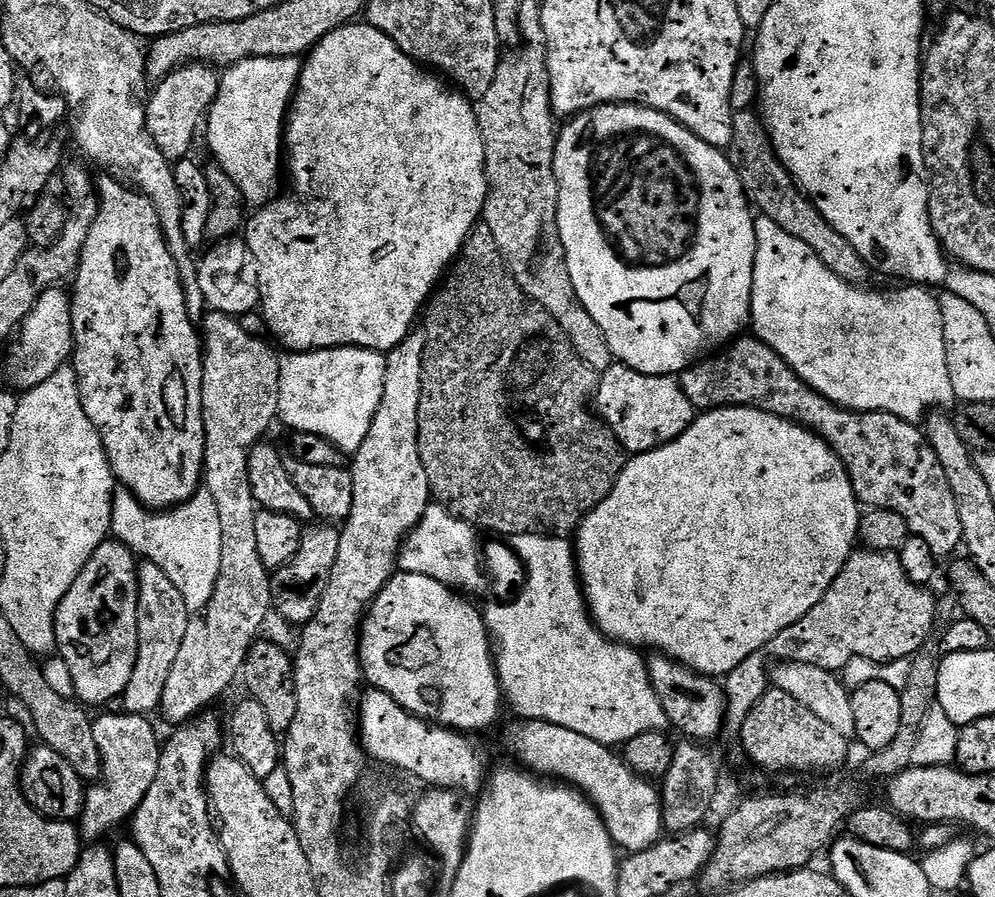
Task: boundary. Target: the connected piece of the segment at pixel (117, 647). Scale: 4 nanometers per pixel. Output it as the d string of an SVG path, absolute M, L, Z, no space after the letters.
M115 538L105 540L86 562L82 574L74 578L74 586L66 590L56 611L56 646L58 654L70 666L74 678L75 699L85 706L107 706L112 700L123 697L134 671L138 654L139 574L136 553Z

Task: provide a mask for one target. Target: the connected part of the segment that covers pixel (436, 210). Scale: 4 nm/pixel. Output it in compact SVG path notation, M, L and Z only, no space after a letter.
M367 22L342 25L326 34L326 38L307 53L300 71L300 87L296 90L286 124L286 148L292 151L292 193L281 195L253 211L246 224L246 239L260 267L262 311L269 333L280 339L281 349L284 347L289 353L316 352L320 348L368 348L372 352L391 352L414 331L415 324L412 323L415 320L417 323L442 277L459 257L469 234L481 223L490 185L477 109L463 91L451 92L443 79L435 80L431 75L435 76L411 60L391 37Z

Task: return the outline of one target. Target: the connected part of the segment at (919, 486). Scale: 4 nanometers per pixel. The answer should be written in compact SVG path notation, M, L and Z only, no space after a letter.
M752 334L697 360L679 373L678 379L692 405L701 413L714 408L757 408L816 432L842 458L856 498L865 509L881 508L902 514L909 533L928 543L937 558L951 557L951 552L961 547L964 535L954 490L946 482L946 470L942 470L938 454L934 454L927 436L917 425L889 412L852 412L840 408L818 394L773 348Z

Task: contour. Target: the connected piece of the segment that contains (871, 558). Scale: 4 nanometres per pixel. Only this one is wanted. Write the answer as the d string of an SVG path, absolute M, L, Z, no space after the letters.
M871 550L853 551L852 557L844 563L844 568L834 578L832 589L814 606L814 610L806 613L794 626L786 626L778 638L770 641L763 652L750 654L746 662L729 672L722 687L726 697L724 722L727 731L739 733L744 727L750 710L770 690L770 664L764 661L769 656L772 662L802 662L817 664L822 670L839 673L850 662L850 658L870 658L874 662L884 664L888 660L907 660L915 657L920 648L928 640L932 627L936 624L936 600L928 593L927 587L910 582L906 578L906 570L902 570L899 555L894 552L873 552Z

